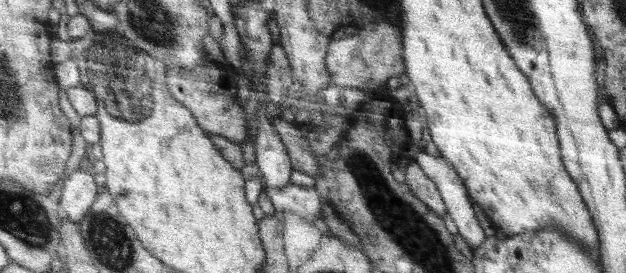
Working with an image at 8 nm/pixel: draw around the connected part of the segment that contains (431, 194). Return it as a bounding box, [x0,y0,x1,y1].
[405,160,447,217]

